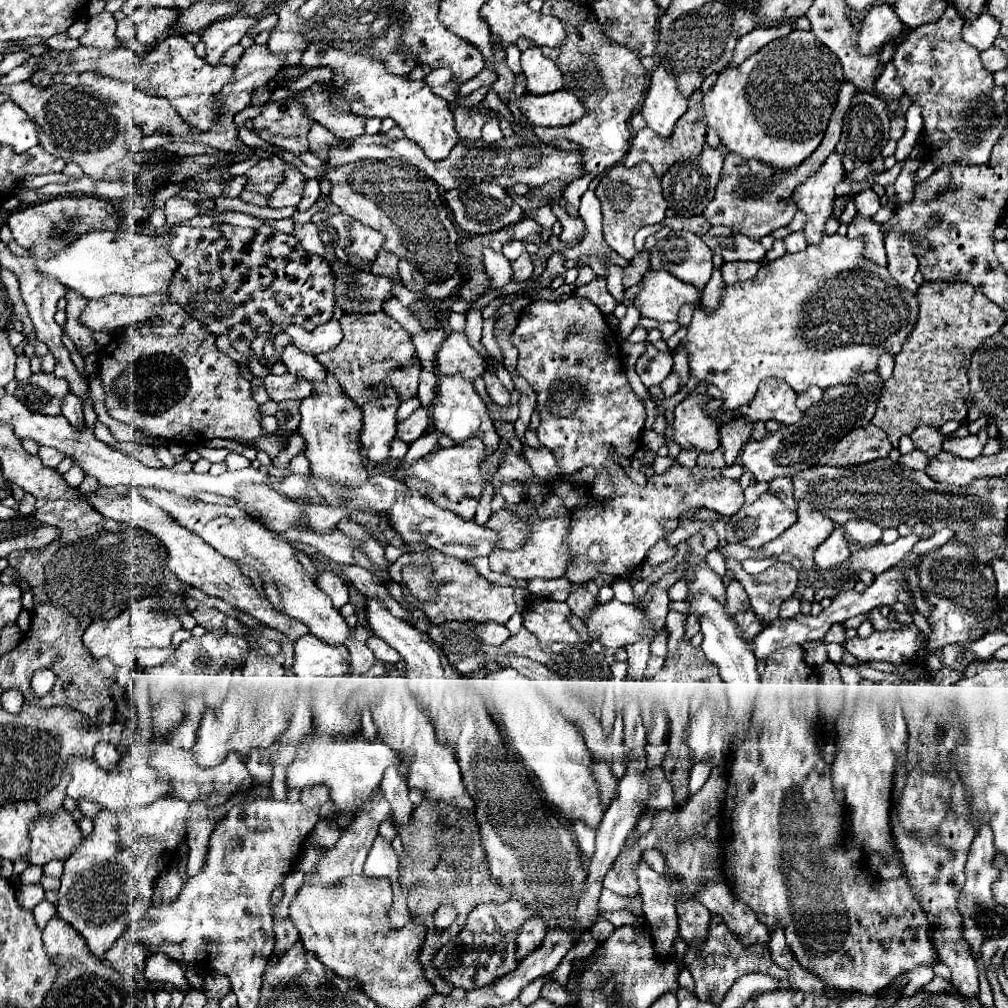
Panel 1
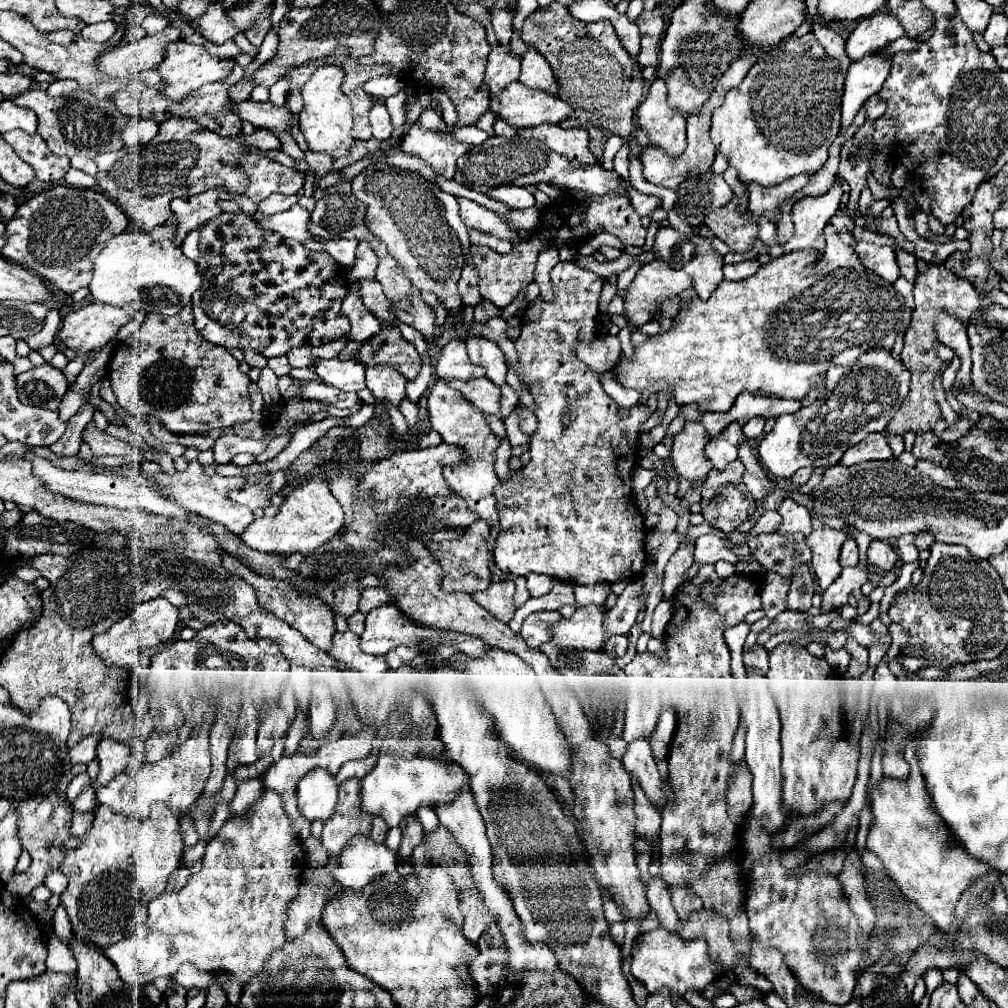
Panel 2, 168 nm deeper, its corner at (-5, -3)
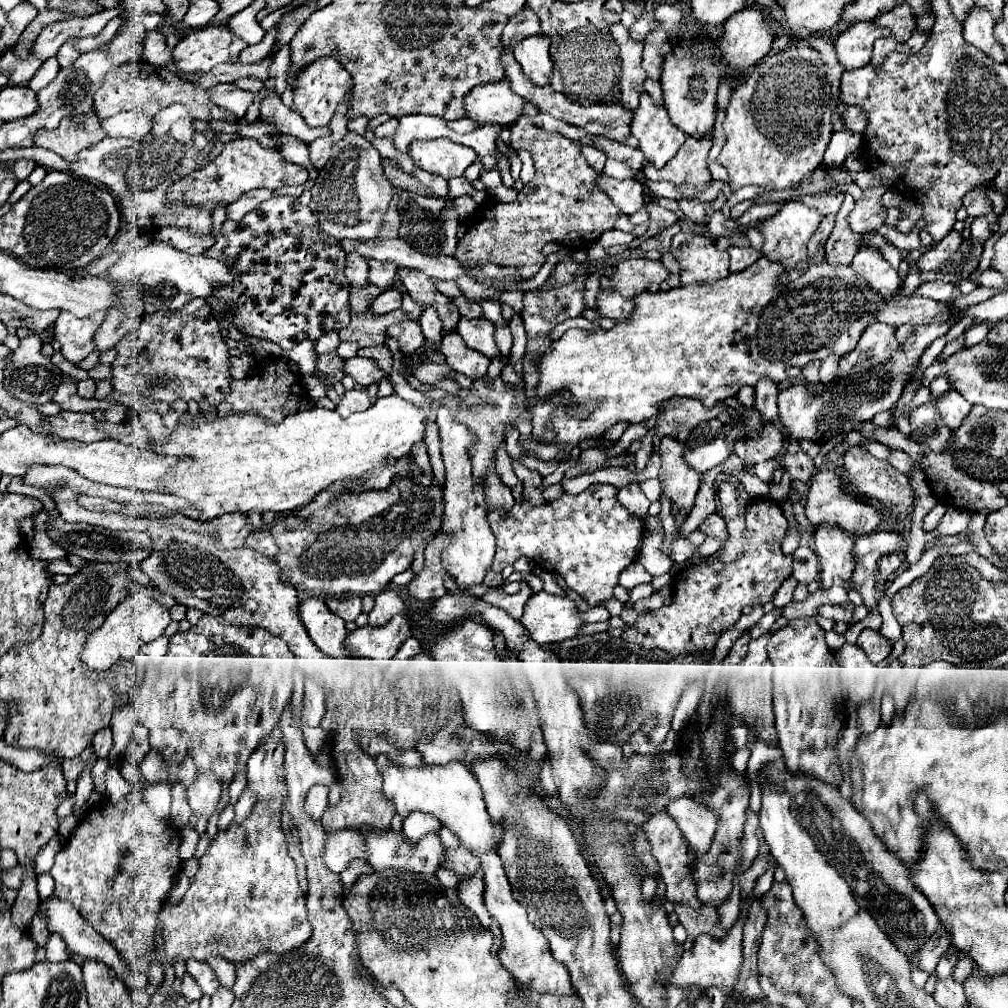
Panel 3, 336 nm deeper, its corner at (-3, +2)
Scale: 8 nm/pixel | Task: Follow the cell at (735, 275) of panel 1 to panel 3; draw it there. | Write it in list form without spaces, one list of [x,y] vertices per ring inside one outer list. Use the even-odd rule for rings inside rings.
[[[730,247],[730,271],[732,273],[740,273],[744,269],[748,269],[758,257],[760,253],[754,251],[752,247]]]

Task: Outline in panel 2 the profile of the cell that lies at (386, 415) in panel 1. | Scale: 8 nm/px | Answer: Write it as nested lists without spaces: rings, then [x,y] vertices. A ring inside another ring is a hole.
[[[388,364],[366,368],[366,386],[378,400],[386,398],[390,400],[390,404],[398,406],[404,398],[404,384],[406,378],[402,378],[400,372],[394,372],[394,368],[390,368]]]

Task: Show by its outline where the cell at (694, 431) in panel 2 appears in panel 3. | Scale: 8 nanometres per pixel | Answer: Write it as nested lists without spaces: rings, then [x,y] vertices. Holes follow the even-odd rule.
[[[672,437],[662,439],[660,457],[662,457],[662,469],[658,477],[664,483],[662,487],[664,495],[668,495],[668,499],[676,503],[680,509],[690,511],[694,505],[694,497],[700,489],[700,473],[686,463],[684,443]]]

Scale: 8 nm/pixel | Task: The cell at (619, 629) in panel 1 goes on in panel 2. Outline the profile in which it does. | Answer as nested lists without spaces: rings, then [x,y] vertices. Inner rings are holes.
[[[578,606],[570,618],[562,618],[552,628],[550,642],[558,648],[600,650],[606,642],[602,606]]]

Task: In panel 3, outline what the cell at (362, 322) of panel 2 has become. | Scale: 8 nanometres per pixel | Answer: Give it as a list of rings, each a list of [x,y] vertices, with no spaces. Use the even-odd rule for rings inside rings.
[[[392,287],[382,291],[376,299],[372,299],[368,305],[368,311],[374,315],[386,315],[394,309],[400,309],[400,305],[402,305],[402,293]]]

